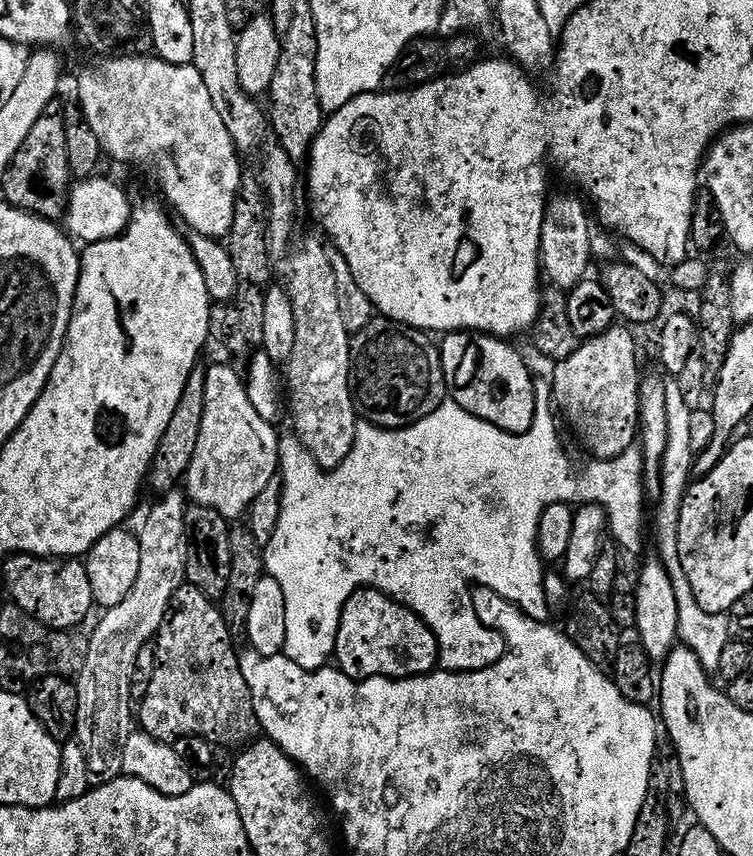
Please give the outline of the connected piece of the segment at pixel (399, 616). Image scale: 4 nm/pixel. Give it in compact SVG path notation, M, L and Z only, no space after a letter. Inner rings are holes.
M364 590L355 597L346 616L346 635L342 648L356 660L359 675L364 678L407 678L427 676L437 671L442 649L430 625L401 601L375 590Z

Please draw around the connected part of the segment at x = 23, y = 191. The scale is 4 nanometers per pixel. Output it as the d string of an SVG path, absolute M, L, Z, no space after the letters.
M46 114L34 126L32 136L27 145L16 156L8 176L2 182L7 203L23 208L25 212L33 212L46 220L59 221L67 213L69 196L73 188L66 186L66 176L74 176L71 170L70 152L67 149L66 126L63 115Z

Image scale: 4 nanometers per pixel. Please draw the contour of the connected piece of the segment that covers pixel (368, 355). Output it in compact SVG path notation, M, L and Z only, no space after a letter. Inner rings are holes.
M392 326L389 332L380 332L369 342L364 352L364 377L359 377L358 388L360 384L364 404L381 429L408 428L437 412L449 399L450 376L444 373L440 348L432 340L419 328Z

